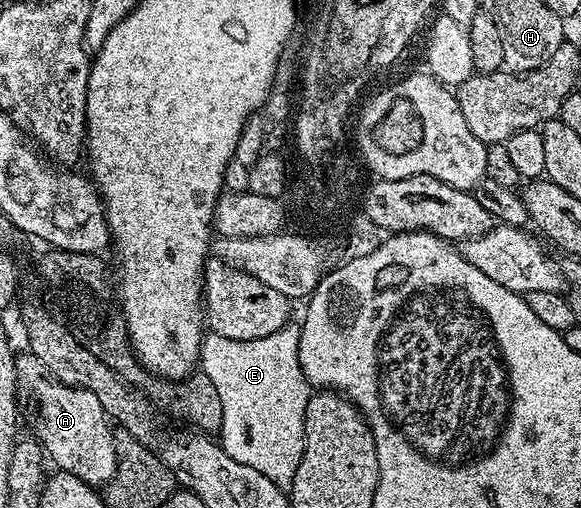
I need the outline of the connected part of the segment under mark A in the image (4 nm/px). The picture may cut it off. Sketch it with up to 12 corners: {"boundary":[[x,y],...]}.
{"boundary":[[31,352],[16,381],[36,401],[57,471],[93,488],[116,476],[98,396],[56,381]]}

